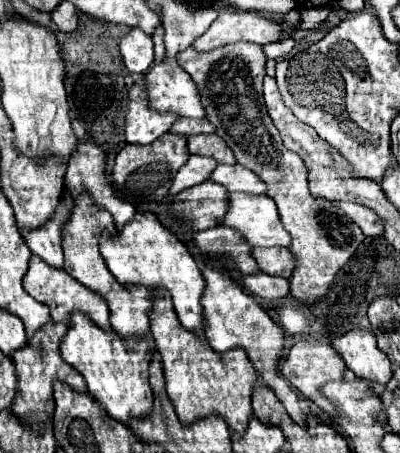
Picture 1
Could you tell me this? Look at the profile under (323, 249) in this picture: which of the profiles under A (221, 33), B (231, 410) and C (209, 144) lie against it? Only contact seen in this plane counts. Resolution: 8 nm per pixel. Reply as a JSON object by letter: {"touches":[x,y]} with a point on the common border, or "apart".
{"A":{"touches":[226,44]},"B":"apart","C":{"touches":[227,145]}}

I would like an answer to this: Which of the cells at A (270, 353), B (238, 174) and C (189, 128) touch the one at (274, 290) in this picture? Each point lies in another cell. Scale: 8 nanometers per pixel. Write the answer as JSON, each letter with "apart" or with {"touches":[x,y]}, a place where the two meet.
{"A":{"touches":[245,290]},"B":"apart","C":"apart"}

